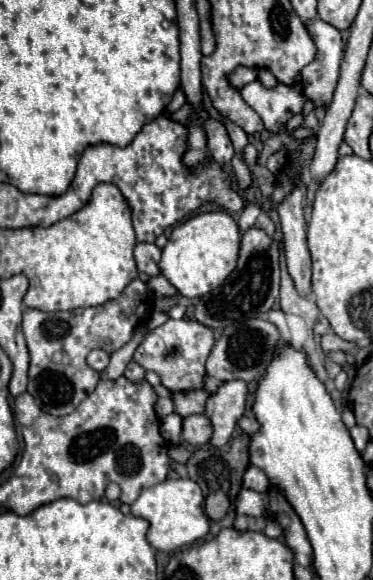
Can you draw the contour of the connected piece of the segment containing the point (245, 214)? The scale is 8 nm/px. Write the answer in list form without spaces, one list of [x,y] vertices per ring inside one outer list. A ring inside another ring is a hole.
[[[249,201],[246,202],[244,208],[245,209],[241,214],[242,216],[237,222],[241,234],[254,226],[254,223],[256,222],[256,217],[259,216],[262,212],[260,207]]]

